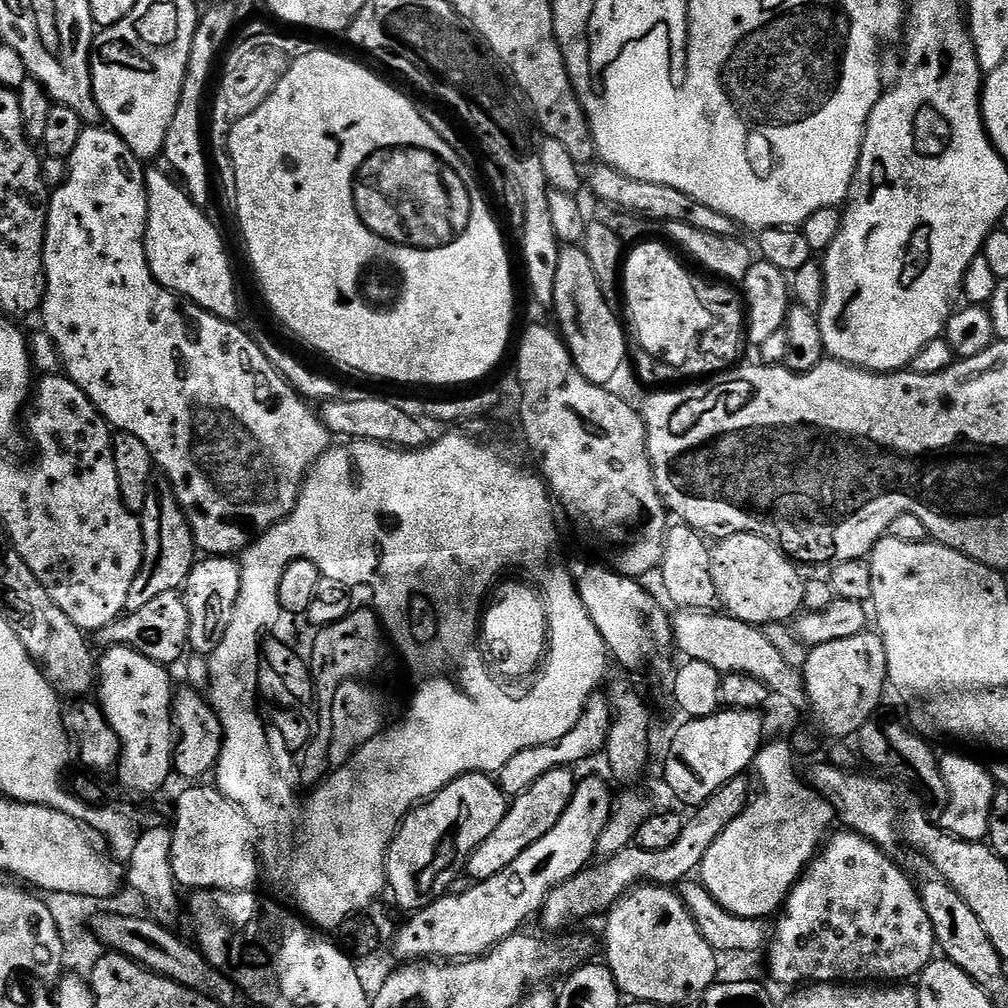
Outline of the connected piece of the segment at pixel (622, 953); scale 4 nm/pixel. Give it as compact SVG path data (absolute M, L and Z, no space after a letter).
M651 882L637 886L626 893L607 913L608 921L604 924L604 940L602 936L602 952L605 952L608 968L614 974L614 982L621 993L632 1000L641 1000L644 1004L684 1004L695 1001L706 989L717 983L716 960L718 954L698 934L698 926L694 926L694 918L680 901L679 891L668 886Z

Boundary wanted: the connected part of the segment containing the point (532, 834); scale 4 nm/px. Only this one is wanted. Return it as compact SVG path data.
M571 767L550 770L542 774L542 778L538 778L528 790L511 801L506 818L498 822L498 830L494 830L494 834L490 834L490 838L486 838L486 842L482 842L482 846L478 846L468 860L466 872L467 875L473 876L471 878L473 881L494 878L494 874L506 870L506 866L510 866L510 862L514 862L518 854L534 846L538 838L550 834L550 830L558 826L558 818L566 814L566 806L570 806L570 798L578 783L578 776L572 772L575 771Z

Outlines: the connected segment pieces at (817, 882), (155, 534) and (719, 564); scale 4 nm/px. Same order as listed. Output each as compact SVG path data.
M851 830L833 831L827 837L821 851L816 853L812 863L804 870L799 882L792 887L792 893L785 900L783 908L775 917L776 928L771 929L770 939L766 944L768 952L768 972L780 984L792 984L791 986L807 986L809 984L835 984L837 982L908 982L911 978L919 977L925 966L937 955L936 935L934 926L930 926L930 917L920 901L920 893L917 885L912 885L912 880L888 857L889 853L879 848L873 840Z
M163 474L153 475L152 481L148 483L142 523L144 525L144 557L134 583L130 586L130 594L126 597L128 612L142 610L142 606L147 606L151 600L158 598L158 594L183 589L186 578L198 559L198 549L192 537L188 519L178 506L170 482Z
M752 532L726 536L711 549L712 577L723 611L747 624L767 626L791 621L801 611L804 580L801 569L772 541Z

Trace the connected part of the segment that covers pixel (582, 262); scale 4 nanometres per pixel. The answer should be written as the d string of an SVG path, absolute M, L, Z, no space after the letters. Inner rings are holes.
M561 247L552 304L556 308L556 320L560 323L559 335L568 345L568 352L576 363L576 369L590 382L611 385L610 382L619 374L620 367L625 367L630 344L626 339L626 328L621 317L612 313L613 305L608 303L599 289L598 278L594 276L594 269L590 266L583 247Z

